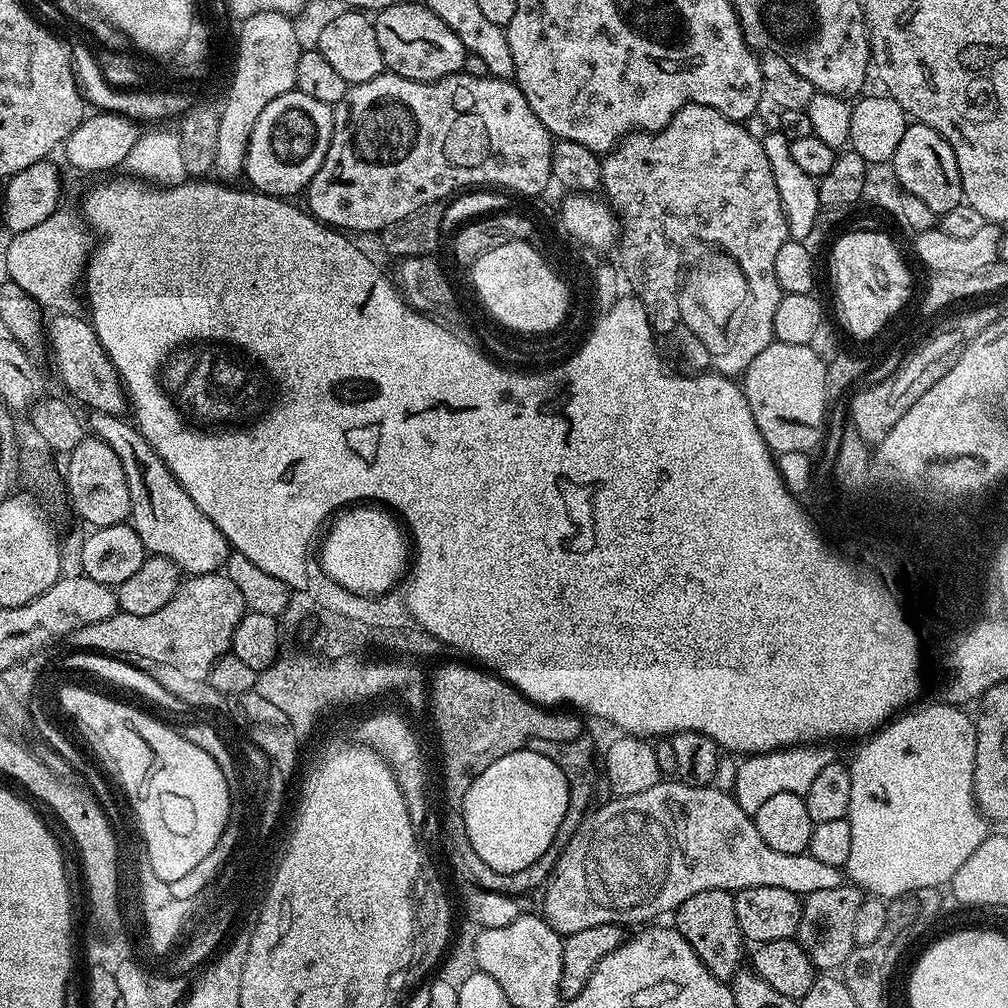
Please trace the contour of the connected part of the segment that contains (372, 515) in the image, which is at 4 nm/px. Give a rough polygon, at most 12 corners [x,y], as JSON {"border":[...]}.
{"border":[[341,511],[319,564],[354,594],[382,596],[406,570],[394,524]]}

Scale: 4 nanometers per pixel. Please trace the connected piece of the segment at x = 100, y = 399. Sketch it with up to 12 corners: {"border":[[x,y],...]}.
{"border":[[47,321],[56,376],[73,401],[121,415],[126,393],[91,323]]}

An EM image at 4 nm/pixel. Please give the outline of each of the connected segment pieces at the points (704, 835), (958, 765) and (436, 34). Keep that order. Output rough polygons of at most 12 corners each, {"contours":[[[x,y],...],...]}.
{"contours":[[[731,791],[603,801],[543,889],[561,937],[702,890],[845,883],[766,846]],[[935,702],[850,760],[846,876],[891,902],[982,846],[976,721]],[[423,3],[374,23],[387,71],[434,82],[461,71],[458,34]]]}

